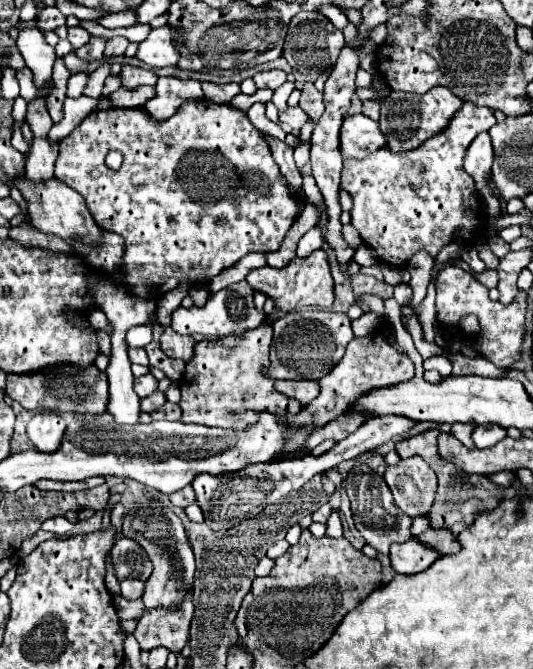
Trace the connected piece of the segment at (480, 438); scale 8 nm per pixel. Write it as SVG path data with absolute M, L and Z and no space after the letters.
M478 426L472 434L472 440L478 448L490 448L496 442L500 442L506 436L506 430L502 430L500 426Z

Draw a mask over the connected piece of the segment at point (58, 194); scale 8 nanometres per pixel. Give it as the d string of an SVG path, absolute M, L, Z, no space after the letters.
M24 174L16 178L16 188L22 192L28 204L28 216L34 228L46 234L58 234L60 238L80 238L84 242L98 242L102 230L90 216L85 200L80 194L62 184L58 178L50 182L30 182Z

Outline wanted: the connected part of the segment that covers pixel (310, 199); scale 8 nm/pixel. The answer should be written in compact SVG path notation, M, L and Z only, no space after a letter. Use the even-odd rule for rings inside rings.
M302 172L302 190L304 190L304 196L306 196L306 202L316 206L316 210L320 212L320 216L324 214L324 204L322 204L322 194L314 182L314 178L310 174L304 174Z

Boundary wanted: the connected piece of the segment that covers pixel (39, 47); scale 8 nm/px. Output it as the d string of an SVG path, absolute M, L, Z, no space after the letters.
M22 28L16 42L26 66L34 74L36 88L44 90L52 80L52 66L57 57L55 48L46 44L44 34L38 28Z

